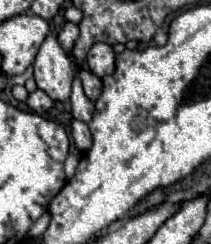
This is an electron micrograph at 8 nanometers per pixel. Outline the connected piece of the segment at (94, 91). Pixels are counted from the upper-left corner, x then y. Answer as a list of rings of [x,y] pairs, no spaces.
[[[83,68],[77,70],[75,75],[78,76],[82,82],[84,94],[86,94],[92,102],[96,102],[96,100],[100,98],[100,94],[102,94],[102,80],[90,71],[83,70]]]

